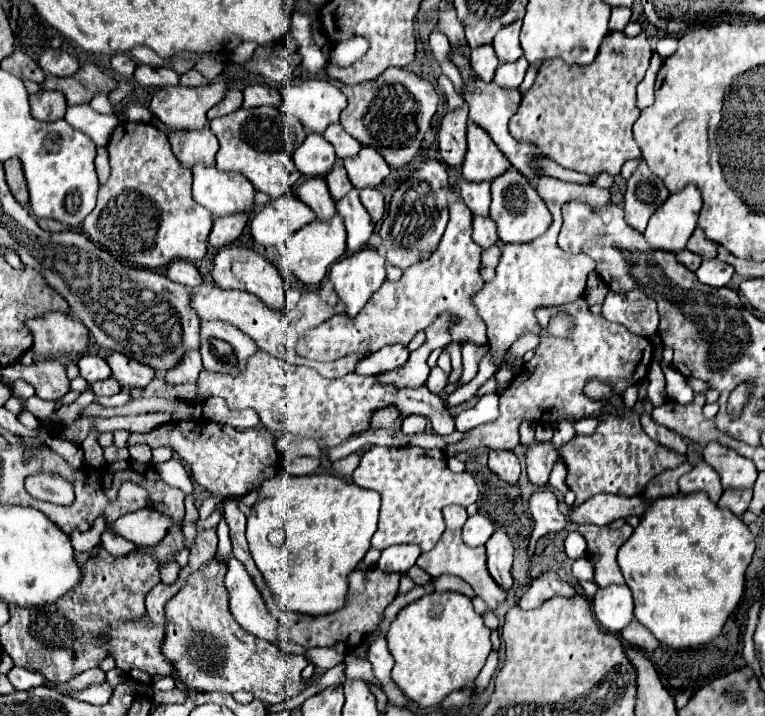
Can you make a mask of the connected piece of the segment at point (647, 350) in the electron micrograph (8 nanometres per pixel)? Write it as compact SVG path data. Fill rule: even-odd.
M585 298L565 304L561 308L539 308L537 318L539 326L547 328L551 318L557 314L571 316L573 330L567 338L557 336L541 336L535 356L523 364L521 372L513 378L513 382L499 396L499 418L495 422L481 424L465 434L457 444L447 446L447 456L457 456L459 452L469 452L479 446L491 450L513 450L519 444L519 424L523 420L531 420L535 424L549 422L555 424L563 418L587 418L595 416L605 402L593 402L583 394L583 386L591 378L599 378L605 384L611 384L617 394L623 394L627 386L637 384L645 378L647 366L651 362L653 346L647 338L631 334L625 326L607 322L603 316L595 316L589 312Z

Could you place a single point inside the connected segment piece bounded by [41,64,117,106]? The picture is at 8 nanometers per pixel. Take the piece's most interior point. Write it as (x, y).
(81, 87)

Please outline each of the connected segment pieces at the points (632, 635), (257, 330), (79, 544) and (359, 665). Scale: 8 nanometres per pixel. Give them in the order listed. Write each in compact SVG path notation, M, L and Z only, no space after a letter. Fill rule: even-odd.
M631 620L623 630L621 630L621 638L631 644L633 648L645 652L645 654L651 654L655 648L657 648L657 640L655 636L645 628L641 626L637 620Z
M213 288L211 294L201 296L201 294L193 294L191 298L191 306L193 310L199 314L199 318L203 320L225 320L229 324L233 324L235 328L239 328L241 332L245 332L261 350L265 350L271 356L283 358L291 364L297 364L297 356L291 352L291 356L287 356L289 350L287 342L289 336L297 336L305 330L309 330L311 326L321 324L323 320L327 320L333 314L347 314L345 306L339 302L337 306L329 306L327 302L323 302L319 298L319 294L309 292L303 294L305 298L301 298L295 306L285 306L283 310L271 310L269 306L265 306L257 296L249 294L249 292L241 292L241 290L221 290L221 288Z
M100 516L99 520L95 520L89 532L81 534L78 530L73 531L70 534L73 550L75 550L75 552L89 552L89 550L93 550L95 546L99 546L99 538L101 538L101 534L103 534L105 530L105 517Z
M346 654L344 663L346 665L345 674L348 679L371 682L383 690L383 686L381 686L373 674L372 665L368 659L361 659L353 654Z

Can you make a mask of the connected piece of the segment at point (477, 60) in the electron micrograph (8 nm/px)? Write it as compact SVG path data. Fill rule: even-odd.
M485 44L481 48L471 50L469 60L471 60L471 68L475 70L475 74L483 82L491 82L493 80L493 74L495 74L495 70L499 66L499 58L497 58L497 54L495 54L491 44Z

